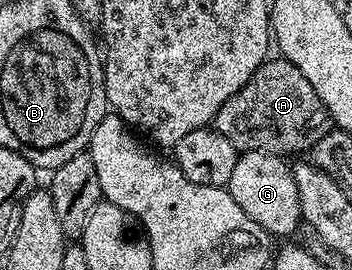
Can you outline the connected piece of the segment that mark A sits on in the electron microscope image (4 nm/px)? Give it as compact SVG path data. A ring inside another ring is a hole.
M269 58L252 75L250 82L218 110L214 127L234 145L237 153L272 152L288 158L291 152L307 153L320 139L329 120L322 98L318 98L314 86L306 82L306 74L288 60Z

